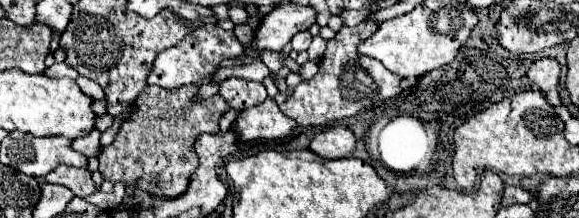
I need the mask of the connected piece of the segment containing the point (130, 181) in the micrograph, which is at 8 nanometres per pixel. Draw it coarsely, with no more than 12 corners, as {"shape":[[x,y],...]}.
{"shape":[[199,86],[135,100],[103,148],[103,180],[173,200],[199,166],[193,148],[230,109]]}

